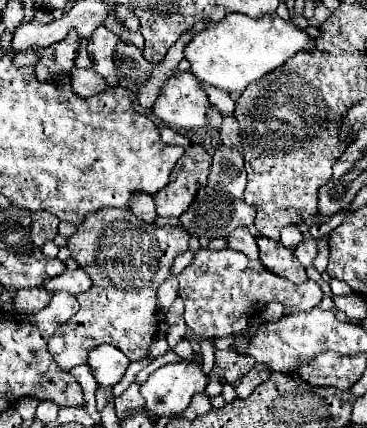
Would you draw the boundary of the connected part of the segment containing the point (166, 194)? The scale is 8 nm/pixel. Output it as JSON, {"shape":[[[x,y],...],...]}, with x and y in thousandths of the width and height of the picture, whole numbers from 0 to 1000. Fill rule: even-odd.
{"shape":[[[436,297],[436,320],[447,334],[469,334],[469,339],[490,339],[501,343],[501,367],[490,367],[490,376],[480,381],[469,409],[463,409],[463,428],[436,442],[425,456],[420,456],[420,474],[425,474],[425,498],[431,507],[490,507],[512,484],[518,474],[529,470],[534,451],[545,437],[561,437],[561,418],[567,418],[567,390],[572,390],[572,357],[550,343],[550,339],[534,339],[523,334],[512,320],[496,320],[485,315],[474,301],[463,297]]]}

